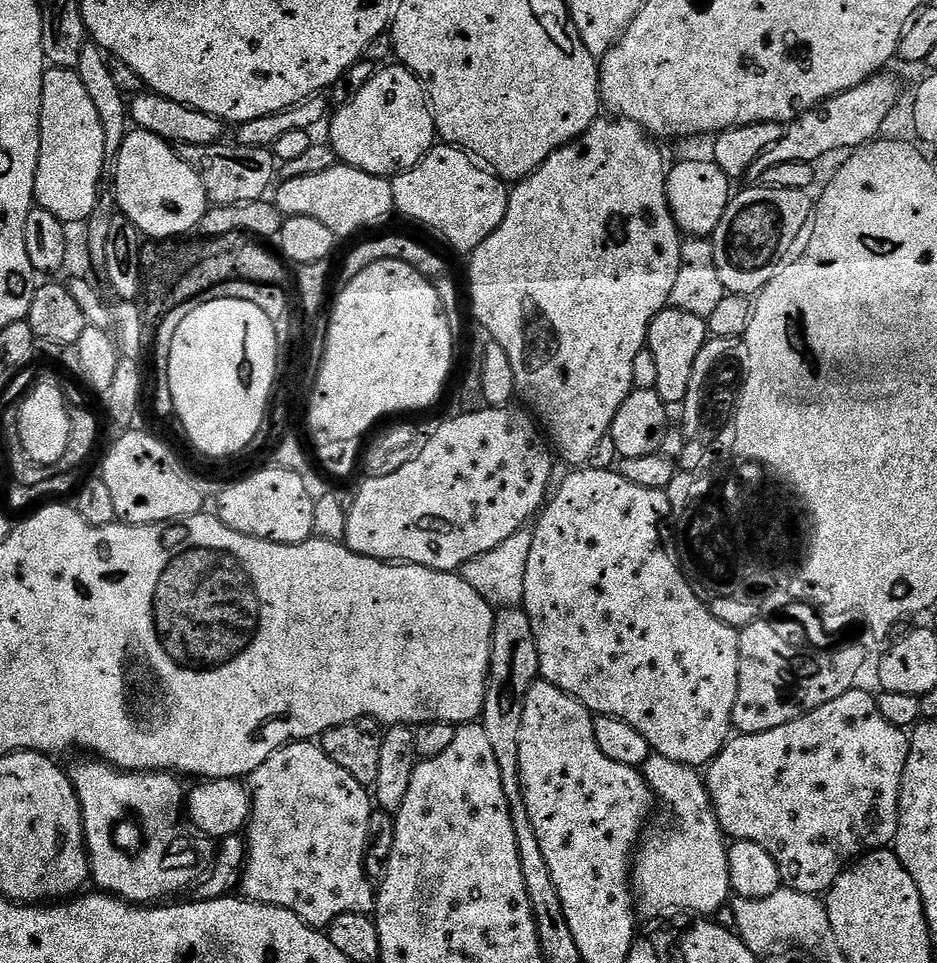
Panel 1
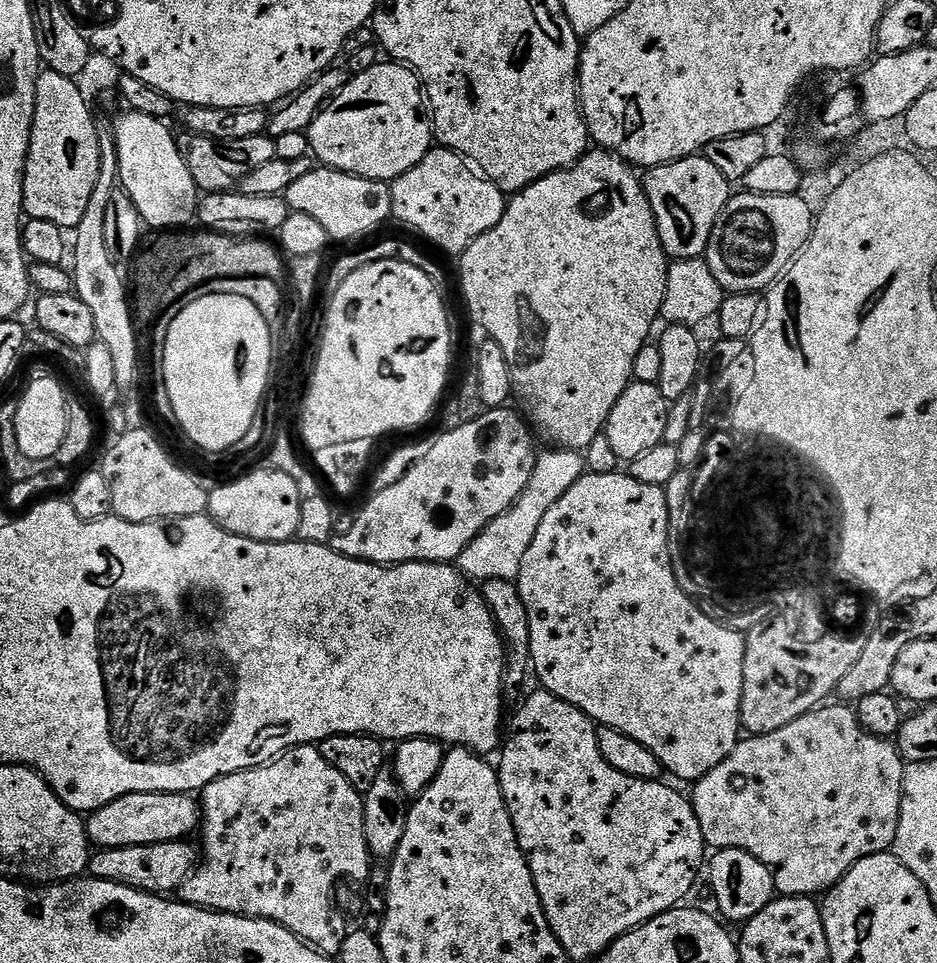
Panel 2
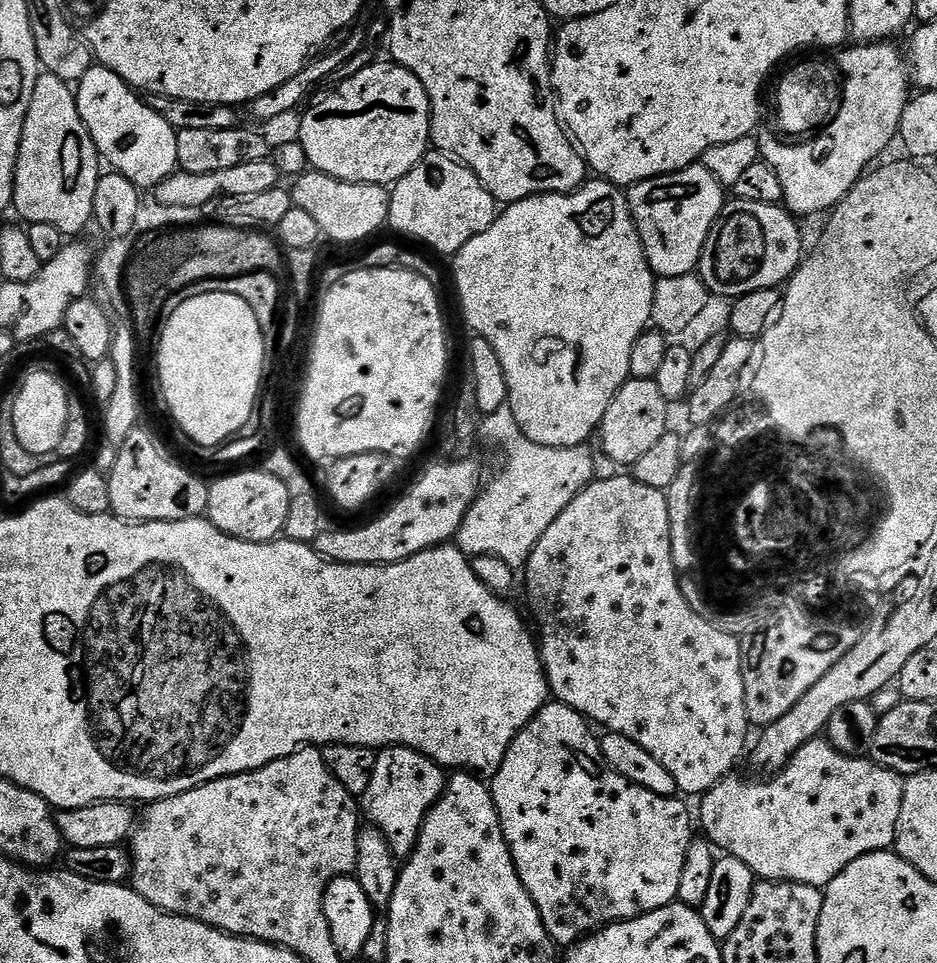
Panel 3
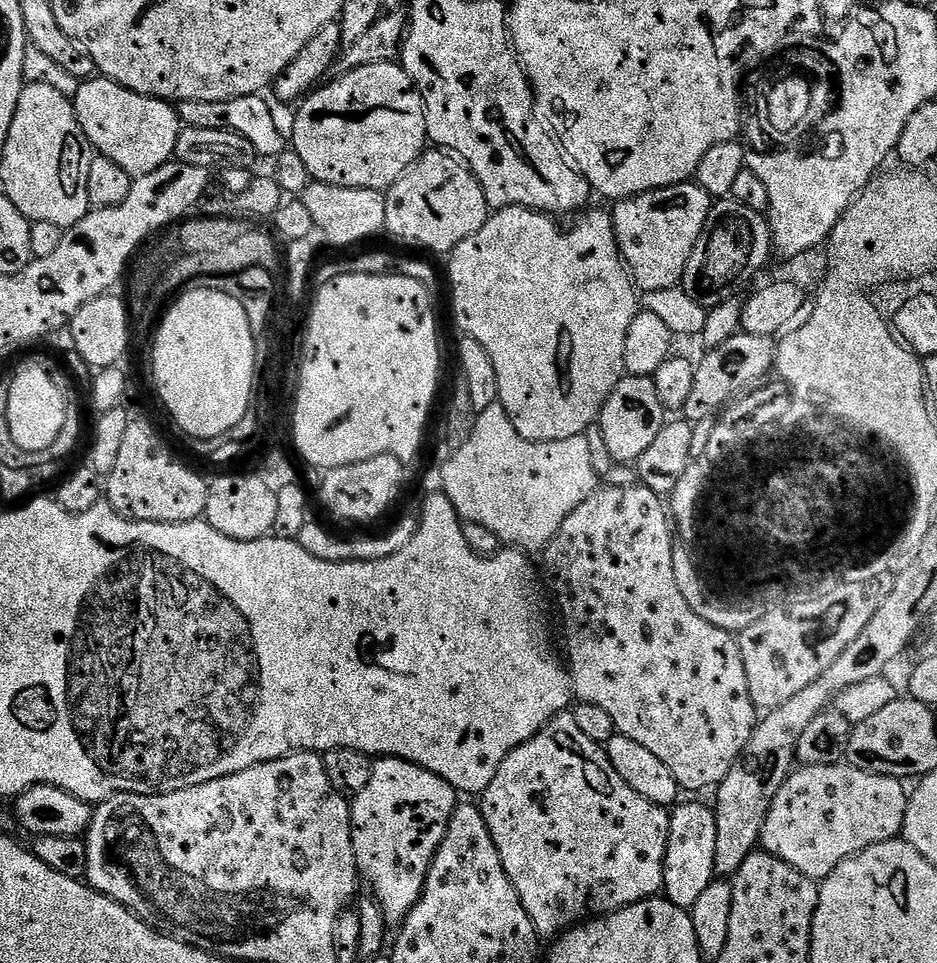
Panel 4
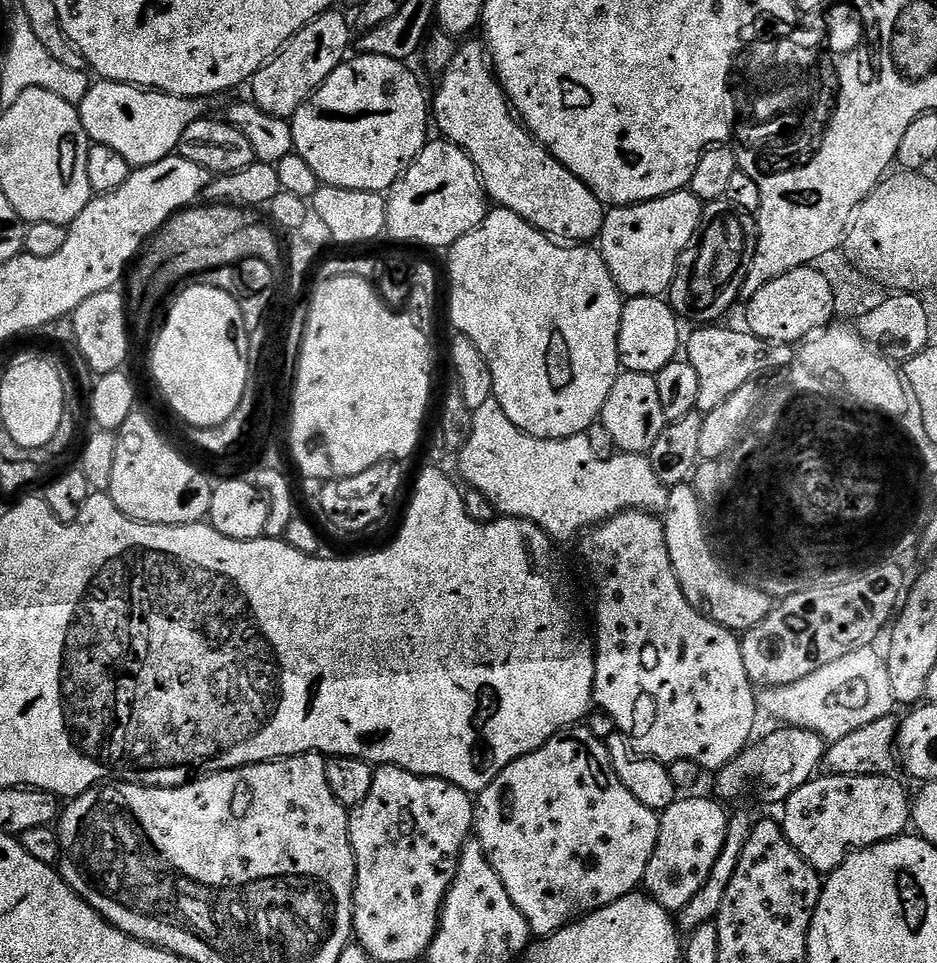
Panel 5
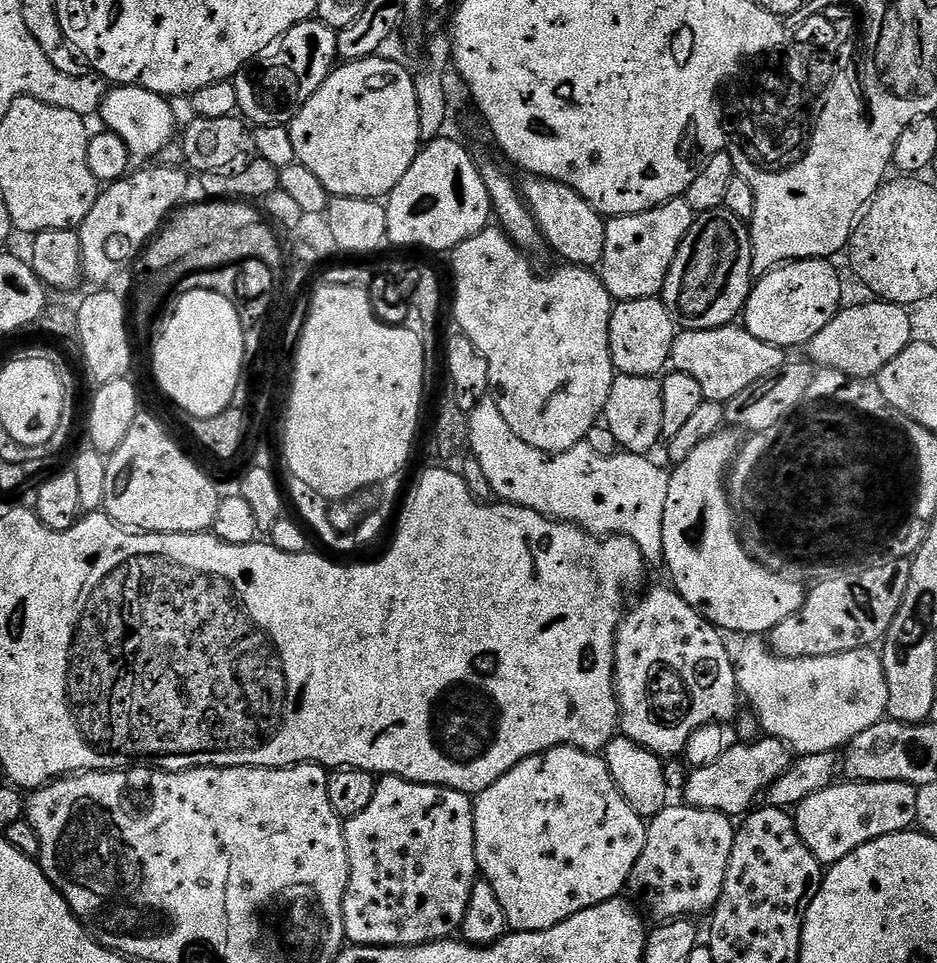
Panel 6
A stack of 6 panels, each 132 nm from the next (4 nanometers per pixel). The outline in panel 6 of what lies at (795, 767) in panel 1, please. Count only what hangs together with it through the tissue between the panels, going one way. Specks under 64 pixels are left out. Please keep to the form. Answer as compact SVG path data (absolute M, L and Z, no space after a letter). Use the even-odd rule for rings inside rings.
M834 782L830 787L810 794L794 809L796 832L802 842L819 860L821 865L831 866L846 854L866 846L866 842L889 836L895 832L907 832L916 824L918 810L917 785L902 782Z

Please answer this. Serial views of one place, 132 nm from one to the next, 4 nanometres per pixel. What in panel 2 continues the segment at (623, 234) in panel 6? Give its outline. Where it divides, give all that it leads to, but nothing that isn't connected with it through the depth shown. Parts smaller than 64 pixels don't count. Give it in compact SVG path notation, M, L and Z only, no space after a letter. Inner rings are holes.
M702 154L649 168L643 173L644 193L654 212L658 238L673 261L695 260L708 251L714 226L734 195L733 185Z

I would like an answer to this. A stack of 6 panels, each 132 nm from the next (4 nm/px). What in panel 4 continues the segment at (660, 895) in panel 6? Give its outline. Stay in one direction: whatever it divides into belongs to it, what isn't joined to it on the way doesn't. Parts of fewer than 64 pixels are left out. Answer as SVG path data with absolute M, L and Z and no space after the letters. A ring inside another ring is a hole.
M680 802L670 812L670 834L666 842L664 859L663 895L674 906L690 910L702 898L706 886L710 886L716 876L714 849L718 846L718 826L716 814L704 804L684 804Z

